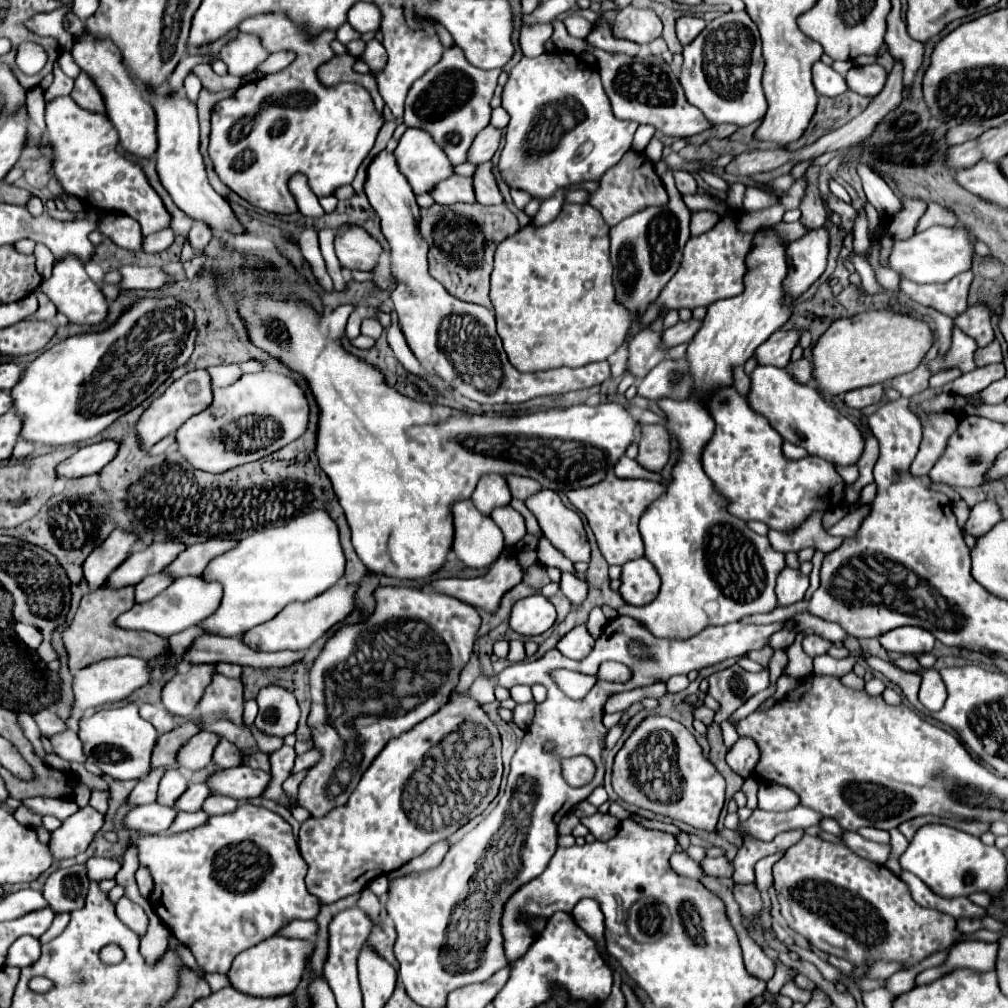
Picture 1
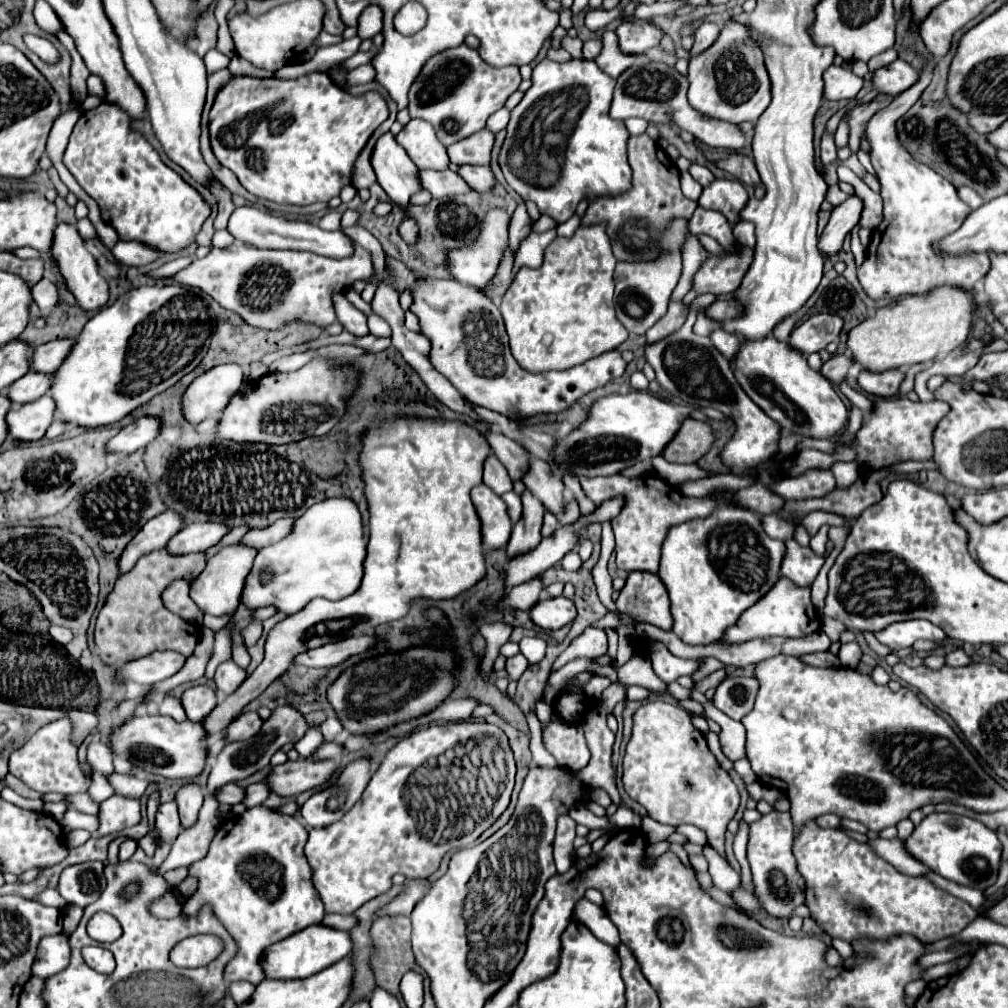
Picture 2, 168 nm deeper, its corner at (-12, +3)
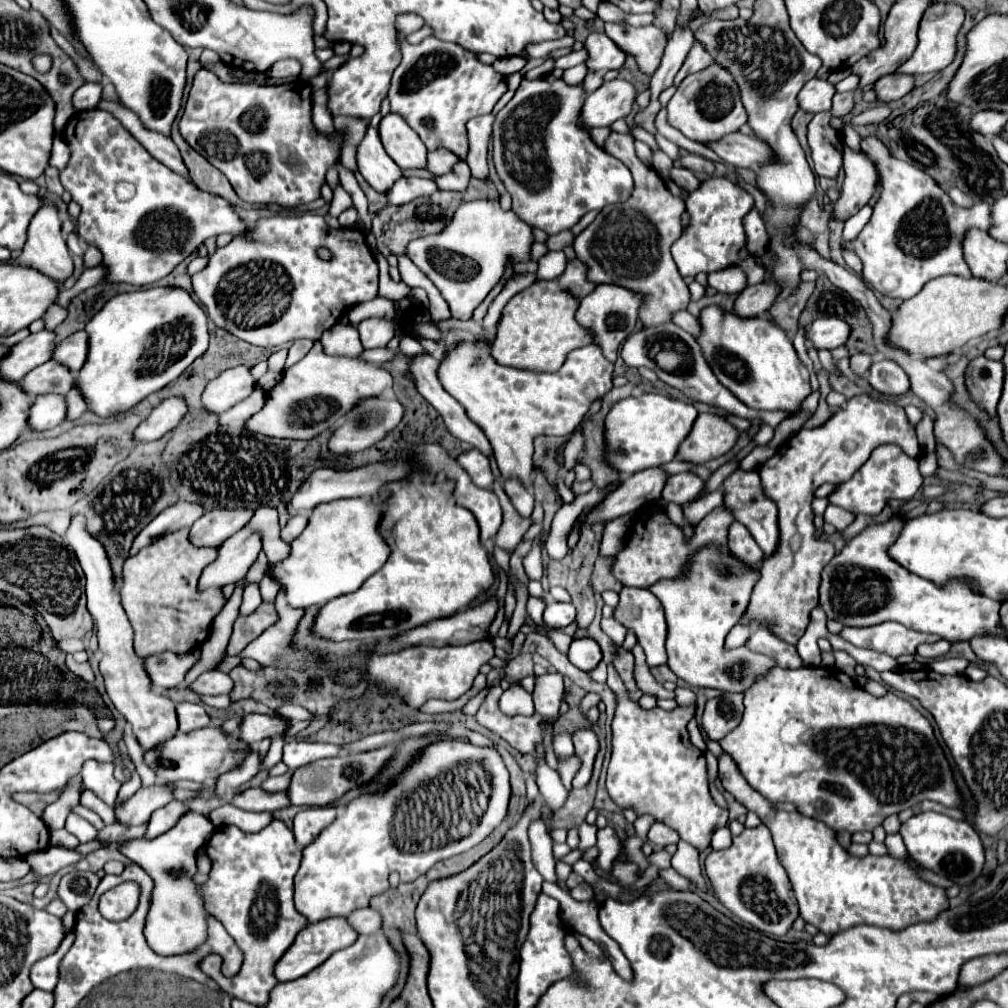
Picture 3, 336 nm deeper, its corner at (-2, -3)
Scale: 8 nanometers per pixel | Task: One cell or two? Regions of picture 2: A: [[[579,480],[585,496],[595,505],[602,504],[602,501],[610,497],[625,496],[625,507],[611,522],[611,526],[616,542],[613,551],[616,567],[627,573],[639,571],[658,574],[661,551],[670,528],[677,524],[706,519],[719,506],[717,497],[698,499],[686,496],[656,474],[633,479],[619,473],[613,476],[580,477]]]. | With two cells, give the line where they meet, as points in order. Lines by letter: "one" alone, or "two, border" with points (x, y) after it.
A: one

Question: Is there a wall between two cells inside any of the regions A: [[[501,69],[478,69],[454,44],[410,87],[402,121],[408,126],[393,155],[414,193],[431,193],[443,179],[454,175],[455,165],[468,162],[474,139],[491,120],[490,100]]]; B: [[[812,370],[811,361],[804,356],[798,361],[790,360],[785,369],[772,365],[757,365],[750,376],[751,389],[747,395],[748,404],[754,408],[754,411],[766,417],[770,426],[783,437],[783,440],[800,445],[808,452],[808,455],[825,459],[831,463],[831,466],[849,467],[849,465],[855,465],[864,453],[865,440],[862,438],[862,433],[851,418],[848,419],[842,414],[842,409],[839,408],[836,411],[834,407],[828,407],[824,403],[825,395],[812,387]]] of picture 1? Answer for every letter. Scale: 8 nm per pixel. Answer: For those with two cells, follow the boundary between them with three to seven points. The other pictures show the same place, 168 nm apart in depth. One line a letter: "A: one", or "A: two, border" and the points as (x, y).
A: two, border (408, 128), (422, 128), (454, 165)
B: two, border (787, 368), (786, 370), (794, 379), (811, 386)

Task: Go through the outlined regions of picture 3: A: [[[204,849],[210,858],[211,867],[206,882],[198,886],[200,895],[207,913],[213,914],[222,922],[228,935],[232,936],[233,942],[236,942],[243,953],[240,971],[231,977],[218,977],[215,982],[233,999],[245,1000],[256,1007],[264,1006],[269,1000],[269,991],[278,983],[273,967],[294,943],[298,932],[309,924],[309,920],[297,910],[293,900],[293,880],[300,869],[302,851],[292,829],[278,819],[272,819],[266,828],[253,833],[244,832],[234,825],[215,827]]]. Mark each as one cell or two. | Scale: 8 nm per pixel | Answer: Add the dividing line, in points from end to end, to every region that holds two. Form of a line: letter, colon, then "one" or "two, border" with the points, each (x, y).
A: one

